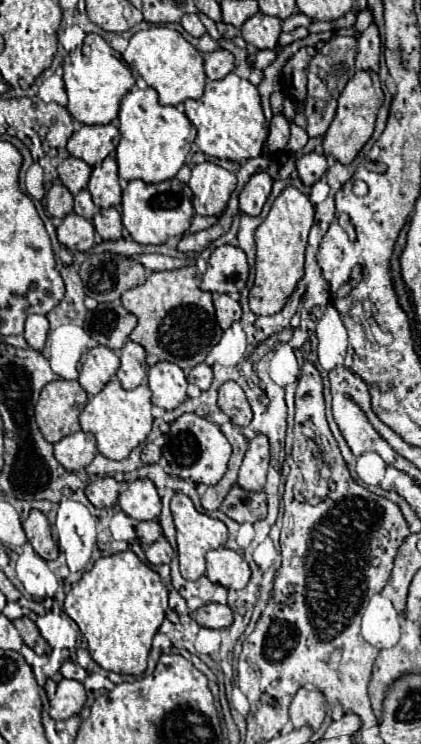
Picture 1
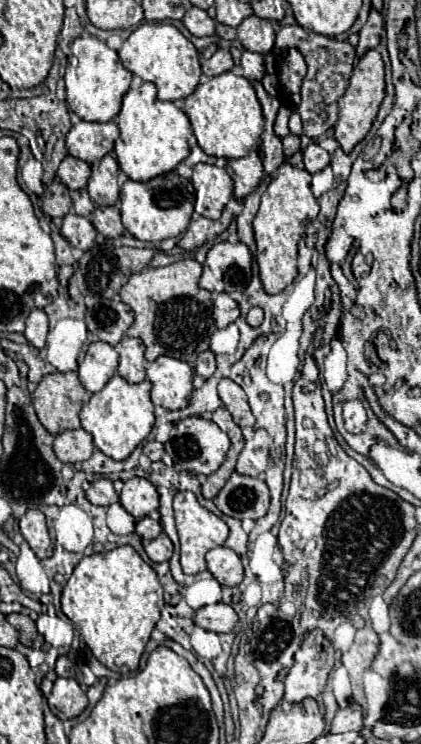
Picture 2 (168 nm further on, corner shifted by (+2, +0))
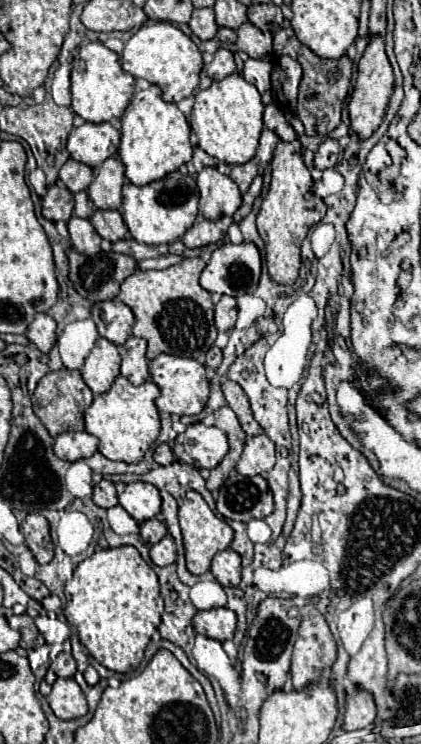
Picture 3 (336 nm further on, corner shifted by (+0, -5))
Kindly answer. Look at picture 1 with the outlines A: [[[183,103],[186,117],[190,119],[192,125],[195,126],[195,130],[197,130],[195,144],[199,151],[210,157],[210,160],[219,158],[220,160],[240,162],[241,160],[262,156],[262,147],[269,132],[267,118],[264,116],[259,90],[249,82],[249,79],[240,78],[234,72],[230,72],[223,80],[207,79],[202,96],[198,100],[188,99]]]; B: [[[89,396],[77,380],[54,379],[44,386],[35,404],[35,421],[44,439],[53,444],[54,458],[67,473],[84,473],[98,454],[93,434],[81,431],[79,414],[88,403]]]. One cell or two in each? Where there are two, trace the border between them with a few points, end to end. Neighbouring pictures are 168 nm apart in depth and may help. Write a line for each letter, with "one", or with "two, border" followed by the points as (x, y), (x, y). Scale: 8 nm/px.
A: one
B: two, border (80, 431), (70, 433), (53, 444)

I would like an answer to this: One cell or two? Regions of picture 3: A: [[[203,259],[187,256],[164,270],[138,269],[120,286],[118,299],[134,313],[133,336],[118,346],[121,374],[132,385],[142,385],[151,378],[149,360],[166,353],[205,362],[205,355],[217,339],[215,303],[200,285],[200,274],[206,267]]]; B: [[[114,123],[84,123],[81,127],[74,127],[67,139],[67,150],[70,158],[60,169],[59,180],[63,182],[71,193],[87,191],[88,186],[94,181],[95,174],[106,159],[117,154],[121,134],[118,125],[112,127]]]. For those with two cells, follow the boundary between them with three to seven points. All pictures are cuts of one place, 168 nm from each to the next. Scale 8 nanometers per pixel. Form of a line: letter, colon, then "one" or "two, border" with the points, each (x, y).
A: two, border (133, 336), (138, 336), (146, 342), (145, 357), (148, 360)
B: two, border (70, 158), (84, 162), (95, 173)

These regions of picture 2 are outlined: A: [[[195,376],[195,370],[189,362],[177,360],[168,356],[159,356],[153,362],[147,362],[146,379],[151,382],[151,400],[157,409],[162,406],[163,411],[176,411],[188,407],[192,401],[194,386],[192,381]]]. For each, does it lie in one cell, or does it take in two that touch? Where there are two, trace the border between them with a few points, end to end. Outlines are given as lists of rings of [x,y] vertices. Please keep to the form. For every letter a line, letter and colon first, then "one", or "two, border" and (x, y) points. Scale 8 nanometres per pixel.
A: one

